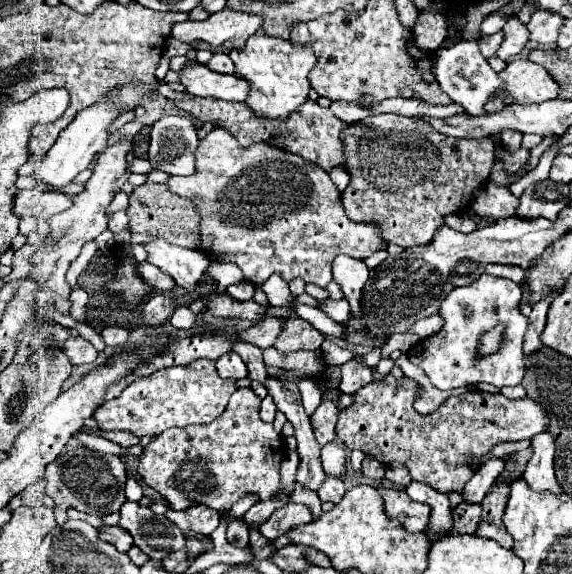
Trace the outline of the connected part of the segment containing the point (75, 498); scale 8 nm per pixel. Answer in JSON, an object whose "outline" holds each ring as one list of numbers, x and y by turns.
{"outline":[[79,448,75,454,67,454,51,462,45,470,43,480,47,484,47,494,55,502,55,518,59,524,67,522,69,508,101,518,101,516,119,512,121,504,125,502,123,490,127,482,127,472,119,456,99,454,87,448]]}

